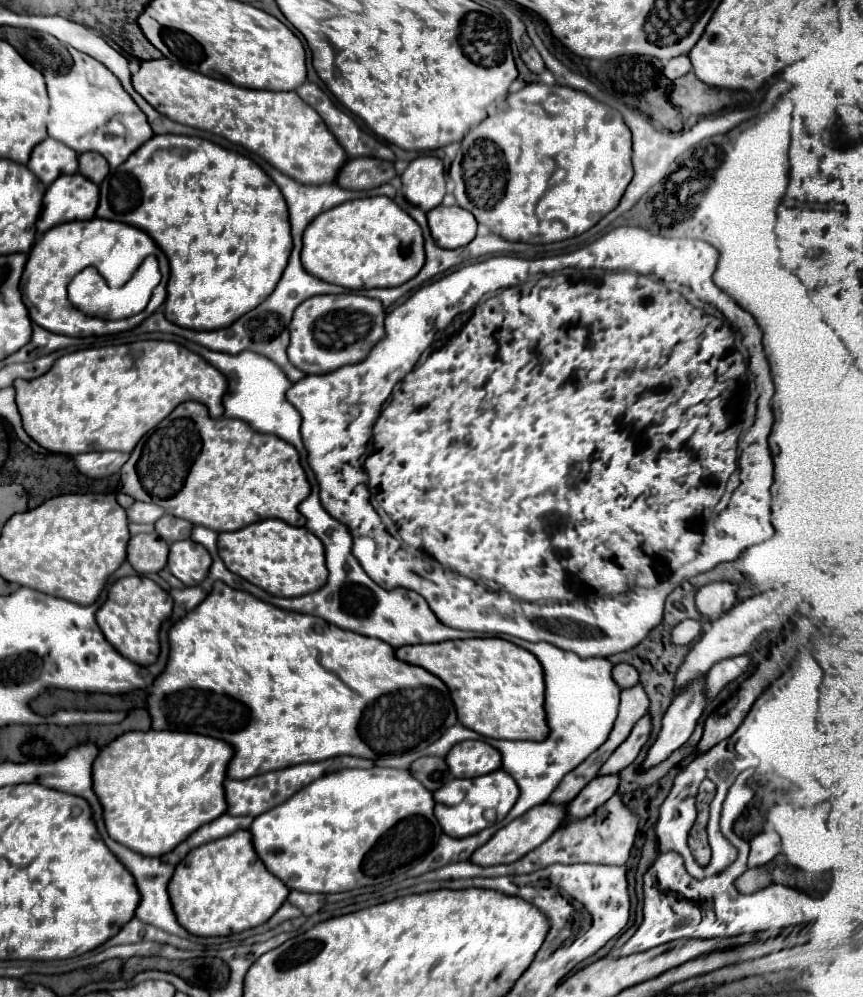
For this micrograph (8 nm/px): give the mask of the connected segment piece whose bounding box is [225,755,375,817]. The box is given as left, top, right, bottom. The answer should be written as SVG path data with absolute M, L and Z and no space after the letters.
M333 757L333 759L325 759L325 761L317 761L317 763L301 763L301 765L293 765L281 771L269 771L269 773L261 773L243 781L233 781L227 779L225 781L225 795L227 795L227 813L231 815L251 815L257 817L265 811L269 811L271 807L277 807L279 803L285 803L287 799L291 799L291 795L295 795L295 791L301 791L303 787L307 787L307 783L313 783L315 779L347 769L347 767L361 767L361 769L369 769L373 767L375 761L371 759L359 759L359 757Z

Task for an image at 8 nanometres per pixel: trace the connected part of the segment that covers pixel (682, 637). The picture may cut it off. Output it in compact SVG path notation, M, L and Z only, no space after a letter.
M685 619L673 629L673 643L687 645L693 643L699 635L703 635L703 621L697 619Z

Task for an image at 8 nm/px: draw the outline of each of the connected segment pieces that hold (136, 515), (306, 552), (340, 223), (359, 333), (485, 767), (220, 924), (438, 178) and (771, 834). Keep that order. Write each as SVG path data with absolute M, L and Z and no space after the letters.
M135 501L135 503L127 509L129 521L135 521L135 523L155 523L155 521L161 519L163 515L165 515L163 507L157 507L155 503Z
M265 519L233 533L219 533L219 555L229 571L279 597L313 593L325 585L329 575L323 543L305 527L293 527L281 519Z
M389 197L353 199L313 219L303 235L303 267L327 281L351 291L373 287L399 287L413 279L423 263L421 227Z
M353 293L319 295L319 297L307 299L305 303L301 303L295 309L289 331L291 331L291 343L287 347L287 355L289 355L291 363L297 369L301 369L305 375L325 375L325 373L337 371L339 367L355 365L355 363L367 359L367 355L371 353L375 343L379 343L379 339L383 339L383 335L385 335L385 309L383 309L381 301L363 297L363 295L353 295Z
M463 741L457 743L447 755L449 771L455 777L481 777L501 769L501 755L495 747L485 741Z
M235 831L235 835L205 843L191 851L175 869L169 883L173 911L179 923L193 935L219 937L241 933L269 921L285 903L289 889L281 879L267 871L257 857L251 833Z
M417 157L401 175L403 195L425 213L441 205L445 197L445 169L437 157Z
M765 829L759 835L755 835L751 841L751 853L749 853L749 867L761 867L769 863L775 855L781 851L781 839L775 831Z

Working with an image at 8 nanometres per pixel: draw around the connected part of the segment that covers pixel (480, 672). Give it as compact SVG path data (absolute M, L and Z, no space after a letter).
M459 639L435 645L407 645L397 649L397 659L425 667L447 683L459 721L493 739L545 741L551 733L545 713L543 667L527 649L499 639Z

